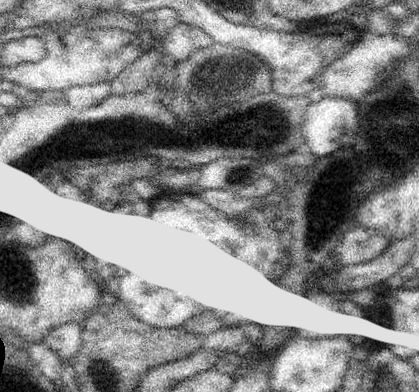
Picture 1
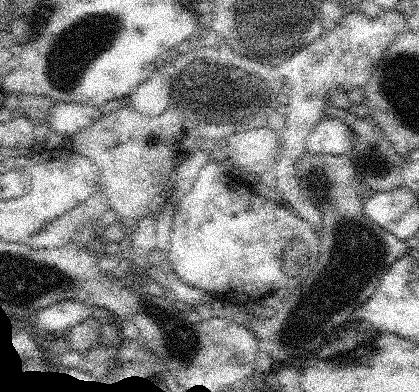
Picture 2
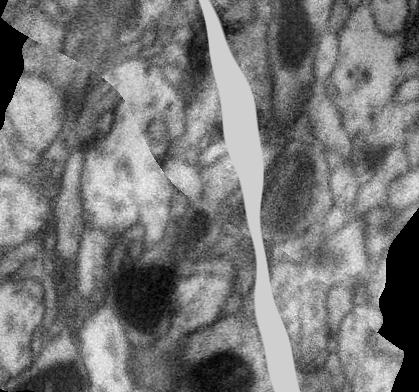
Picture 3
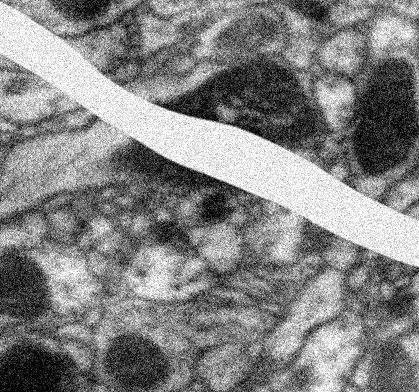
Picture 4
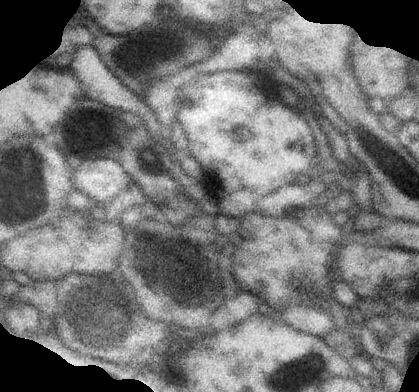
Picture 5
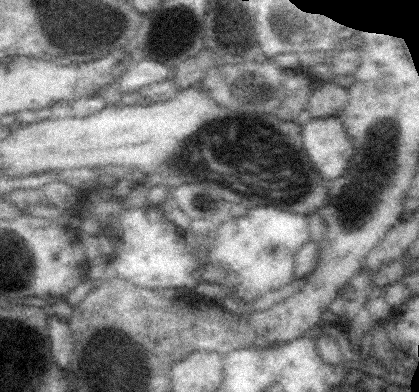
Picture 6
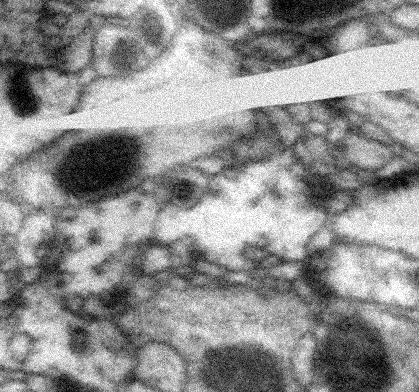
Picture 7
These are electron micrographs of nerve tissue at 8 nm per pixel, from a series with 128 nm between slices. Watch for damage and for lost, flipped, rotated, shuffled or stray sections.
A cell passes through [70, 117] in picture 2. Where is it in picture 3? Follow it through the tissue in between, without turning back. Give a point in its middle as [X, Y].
[326, 51]

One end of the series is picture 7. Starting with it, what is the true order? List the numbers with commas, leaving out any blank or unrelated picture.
7, 6, 4, 1, 3, 5, 2

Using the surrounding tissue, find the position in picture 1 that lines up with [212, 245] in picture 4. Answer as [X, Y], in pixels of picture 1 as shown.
[224, 209]

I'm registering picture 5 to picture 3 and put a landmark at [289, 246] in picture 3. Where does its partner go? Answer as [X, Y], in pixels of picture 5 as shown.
[111, 279]

